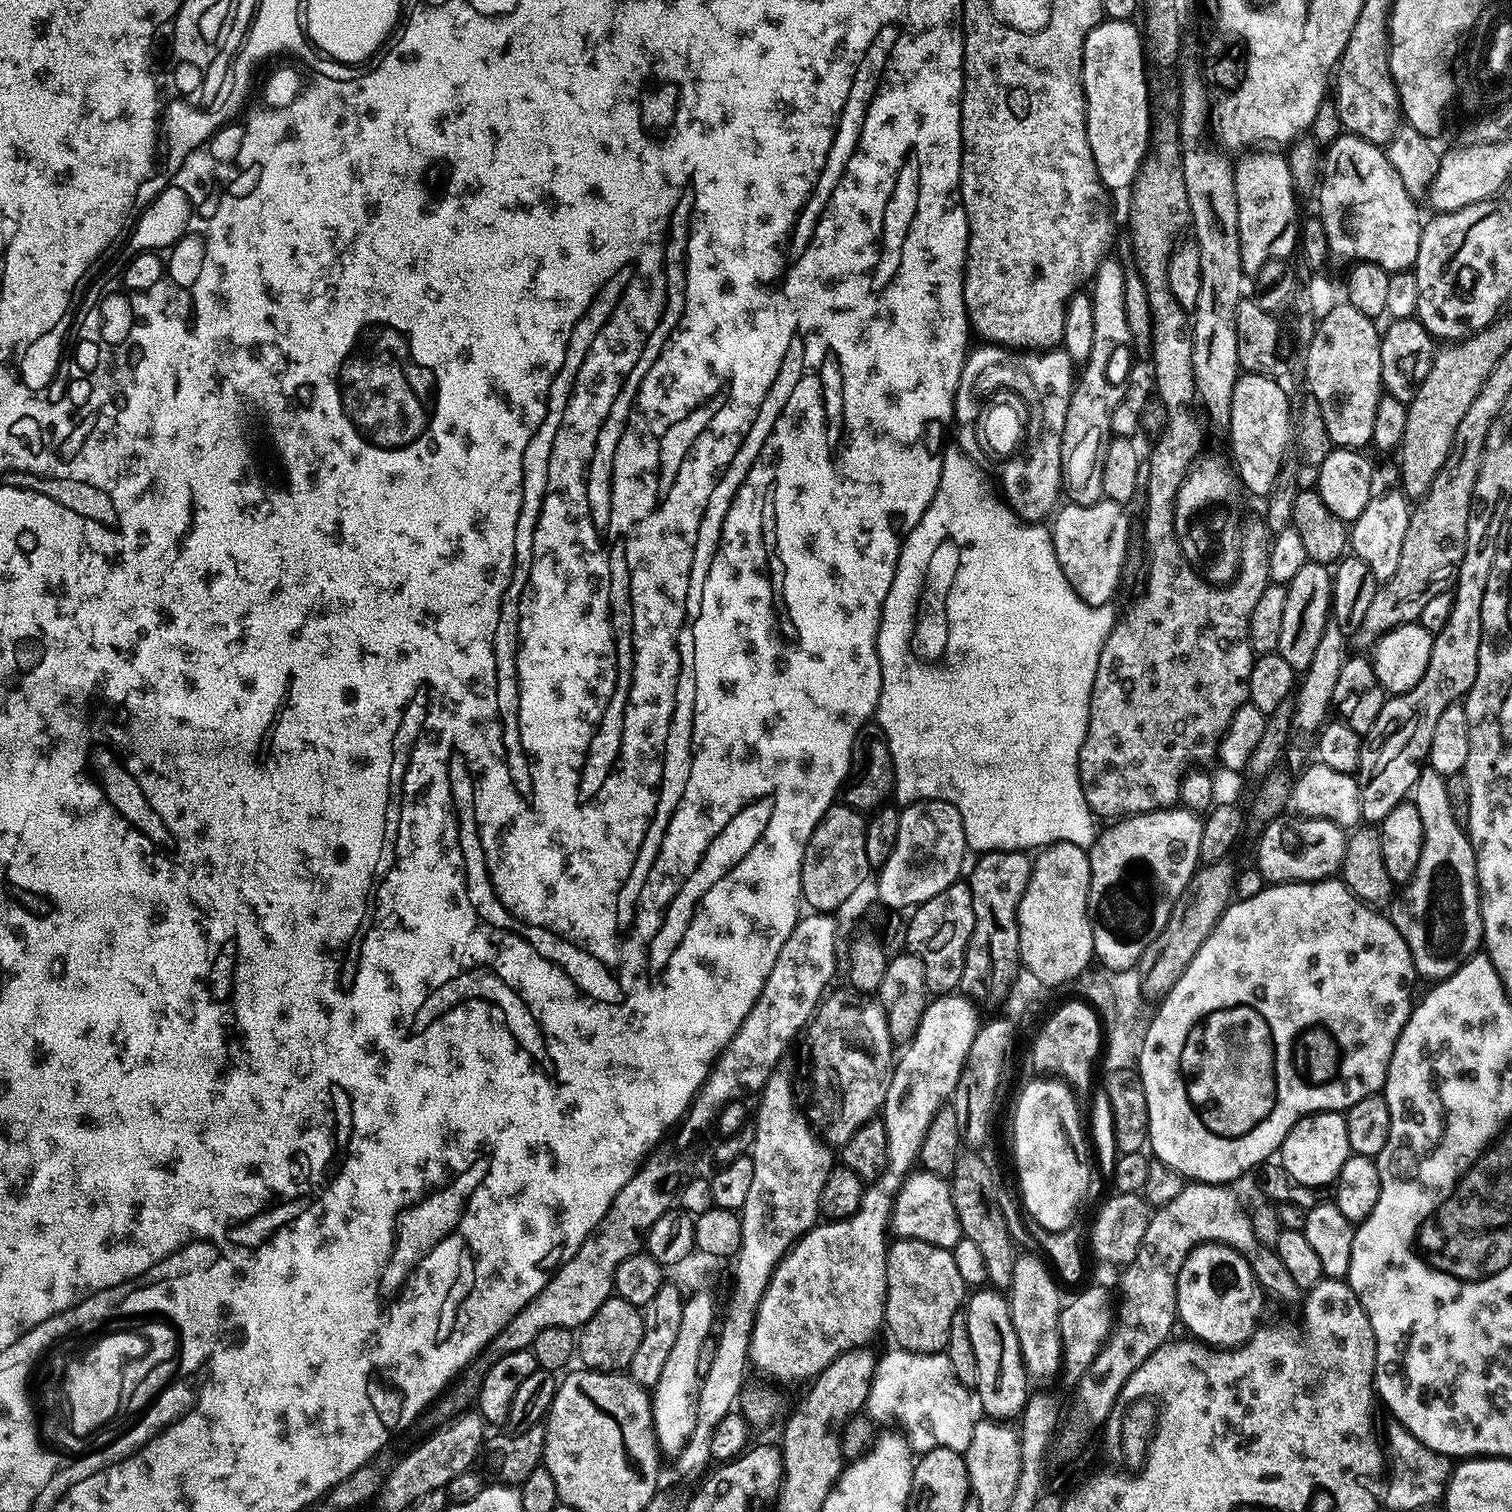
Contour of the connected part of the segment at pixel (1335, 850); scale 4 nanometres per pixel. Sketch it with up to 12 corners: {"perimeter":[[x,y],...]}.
{"perimeter":[[1281,814],[1263,825],[1255,867],[1269,885],[1335,877],[1345,829]]}

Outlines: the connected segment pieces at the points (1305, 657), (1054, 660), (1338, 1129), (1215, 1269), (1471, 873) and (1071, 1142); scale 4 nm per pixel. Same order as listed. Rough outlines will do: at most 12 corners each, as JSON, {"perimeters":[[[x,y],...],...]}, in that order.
{"perimeters":[[[1311,562],[1287,584],[1274,648],[1303,674],[1330,622],[1332,572]],[[945,447],[876,635],[895,803],[1091,849],[1117,605]],[[1344,1112],[1303,1116],[1278,1163],[1293,1183],[1323,1188],[1351,1152]],[[1199,1244],[1176,1310],[1197,1341],[1239,1348],[1265,1293],[1246,1258]],[[1446,777],[1410,800],[1422,854],[1390,905],[1417,977],[1445,980],[1482,944],[1476,849]],[[1036,1078],[1012,1112],[1024,1212],[1073,1227],[1092,1168],[1081,1105]]]}

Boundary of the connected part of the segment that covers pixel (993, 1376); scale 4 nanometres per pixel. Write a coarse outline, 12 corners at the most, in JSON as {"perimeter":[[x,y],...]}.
{"perimeter":[[1007,1297],[964,1306],[981,1411],[1006,1422],[1030,1395]]}

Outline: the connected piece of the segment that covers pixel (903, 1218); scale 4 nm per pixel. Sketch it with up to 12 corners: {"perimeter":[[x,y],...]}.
{"perimeter":[[913,1171],[896,1193],[897,1237],[953,1249],[962,1233],[943,1176]]}

